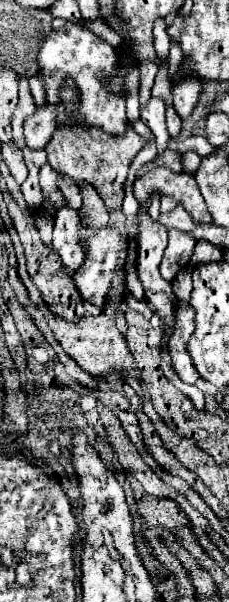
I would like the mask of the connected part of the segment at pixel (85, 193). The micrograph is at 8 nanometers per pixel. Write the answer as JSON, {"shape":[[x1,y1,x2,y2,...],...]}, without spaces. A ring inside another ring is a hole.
{"shape":[[85,184,79,187,83,199,79,215,86,218,86,223,94,229,106,226,109,221,109,212,96,190,92,186]]}

